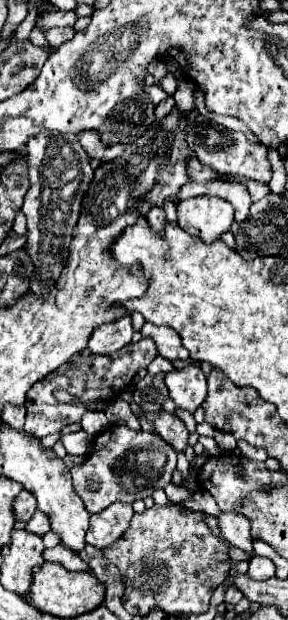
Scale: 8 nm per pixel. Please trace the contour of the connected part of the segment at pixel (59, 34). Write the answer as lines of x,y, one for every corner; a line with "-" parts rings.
66,26
66,28
52,28
52,30
46,30
44,32
44,36
46,36
46,40
52,44
52,48
58,48
58,46
62,46
64,42
68,42
68,40
72,40
74,38
74,28
70,28
70,26

